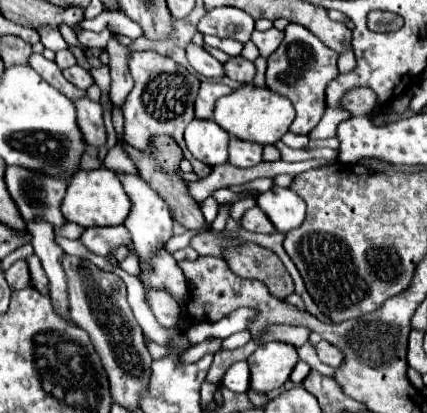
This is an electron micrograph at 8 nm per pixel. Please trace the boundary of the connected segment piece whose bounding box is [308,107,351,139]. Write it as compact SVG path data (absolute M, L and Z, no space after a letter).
M327 107L318 125L308 134L309 139L328 139L336 135L338 124L351 117L347 110Z

